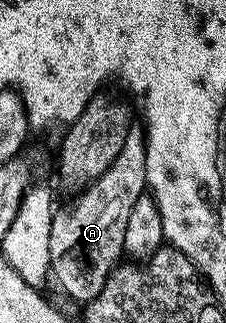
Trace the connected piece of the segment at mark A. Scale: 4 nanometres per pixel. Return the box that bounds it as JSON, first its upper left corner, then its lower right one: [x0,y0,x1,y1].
[50,129,146,304]

